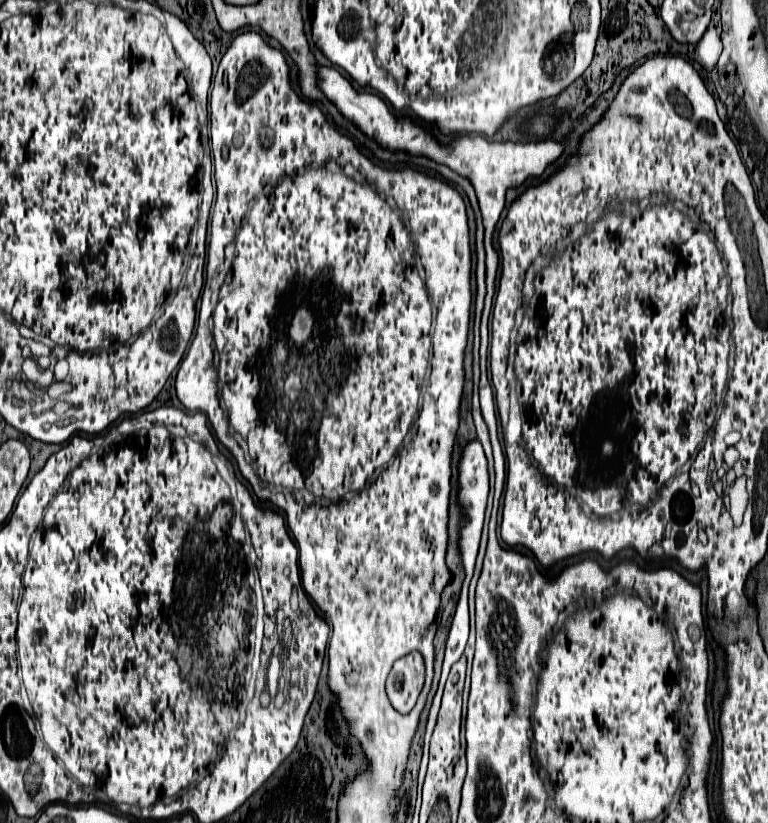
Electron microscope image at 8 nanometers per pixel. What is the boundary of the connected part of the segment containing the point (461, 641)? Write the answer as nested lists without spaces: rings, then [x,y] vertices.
[[[466,594],[460,598],[454,620],[452,620],[452,628],[450,628],[450,636],[448,636],[448,644],[446,644],[446,658],[444,658],[444,668],[442,668],[442,676],[448,676],[452,664],[462,656],[464,646],[468,640],[468,606],[466,606]]]

